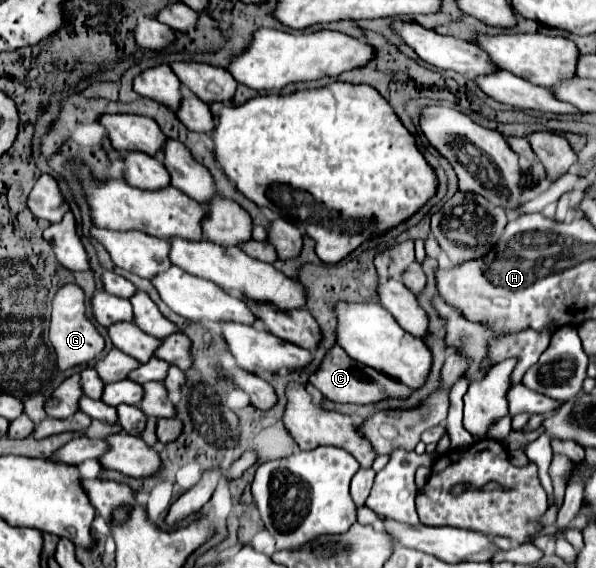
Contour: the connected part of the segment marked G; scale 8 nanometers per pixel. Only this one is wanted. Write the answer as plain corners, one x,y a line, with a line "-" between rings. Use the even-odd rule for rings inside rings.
67,284
57,292
57,296
53,300
49,340
51,340
51,344
53,344
55,352
57,352
57,366
59,366
61,372
65,372
65,370
69,370
69,368
73,368
77,364
85,364
85,362
93,360
105,348
103,336
97,332
93,322
87,318
85,292
79,286

